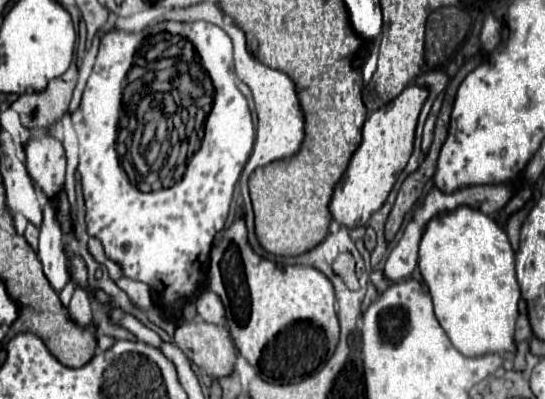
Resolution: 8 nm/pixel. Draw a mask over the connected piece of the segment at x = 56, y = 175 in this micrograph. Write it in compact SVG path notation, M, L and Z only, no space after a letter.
M44 136L42 140L30 140L26 146L26 168L30 178L44 190L48 198L60 200L58 218L62 222L64 232L68 232L70 214L68 214L68 200L64 194L66 156L62 144L52 136Z

